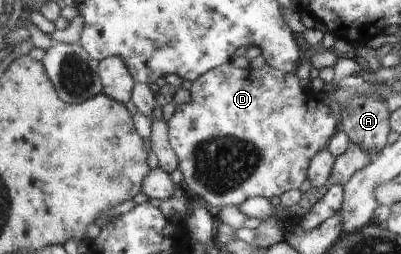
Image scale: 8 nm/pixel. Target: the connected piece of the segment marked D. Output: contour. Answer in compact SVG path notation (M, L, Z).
M232 60L206 72L200 79L187 84L191 101L175 108L168 121L168 137L179 159L183 188L187 195L198 195L214 209L238 207L250 197L281 196L290 190L300 189L306 179L308 163L322 149L336 131L336 117L326 104L308 101L302 93L297 74L282 73L272 65L258 69L238 68Z

